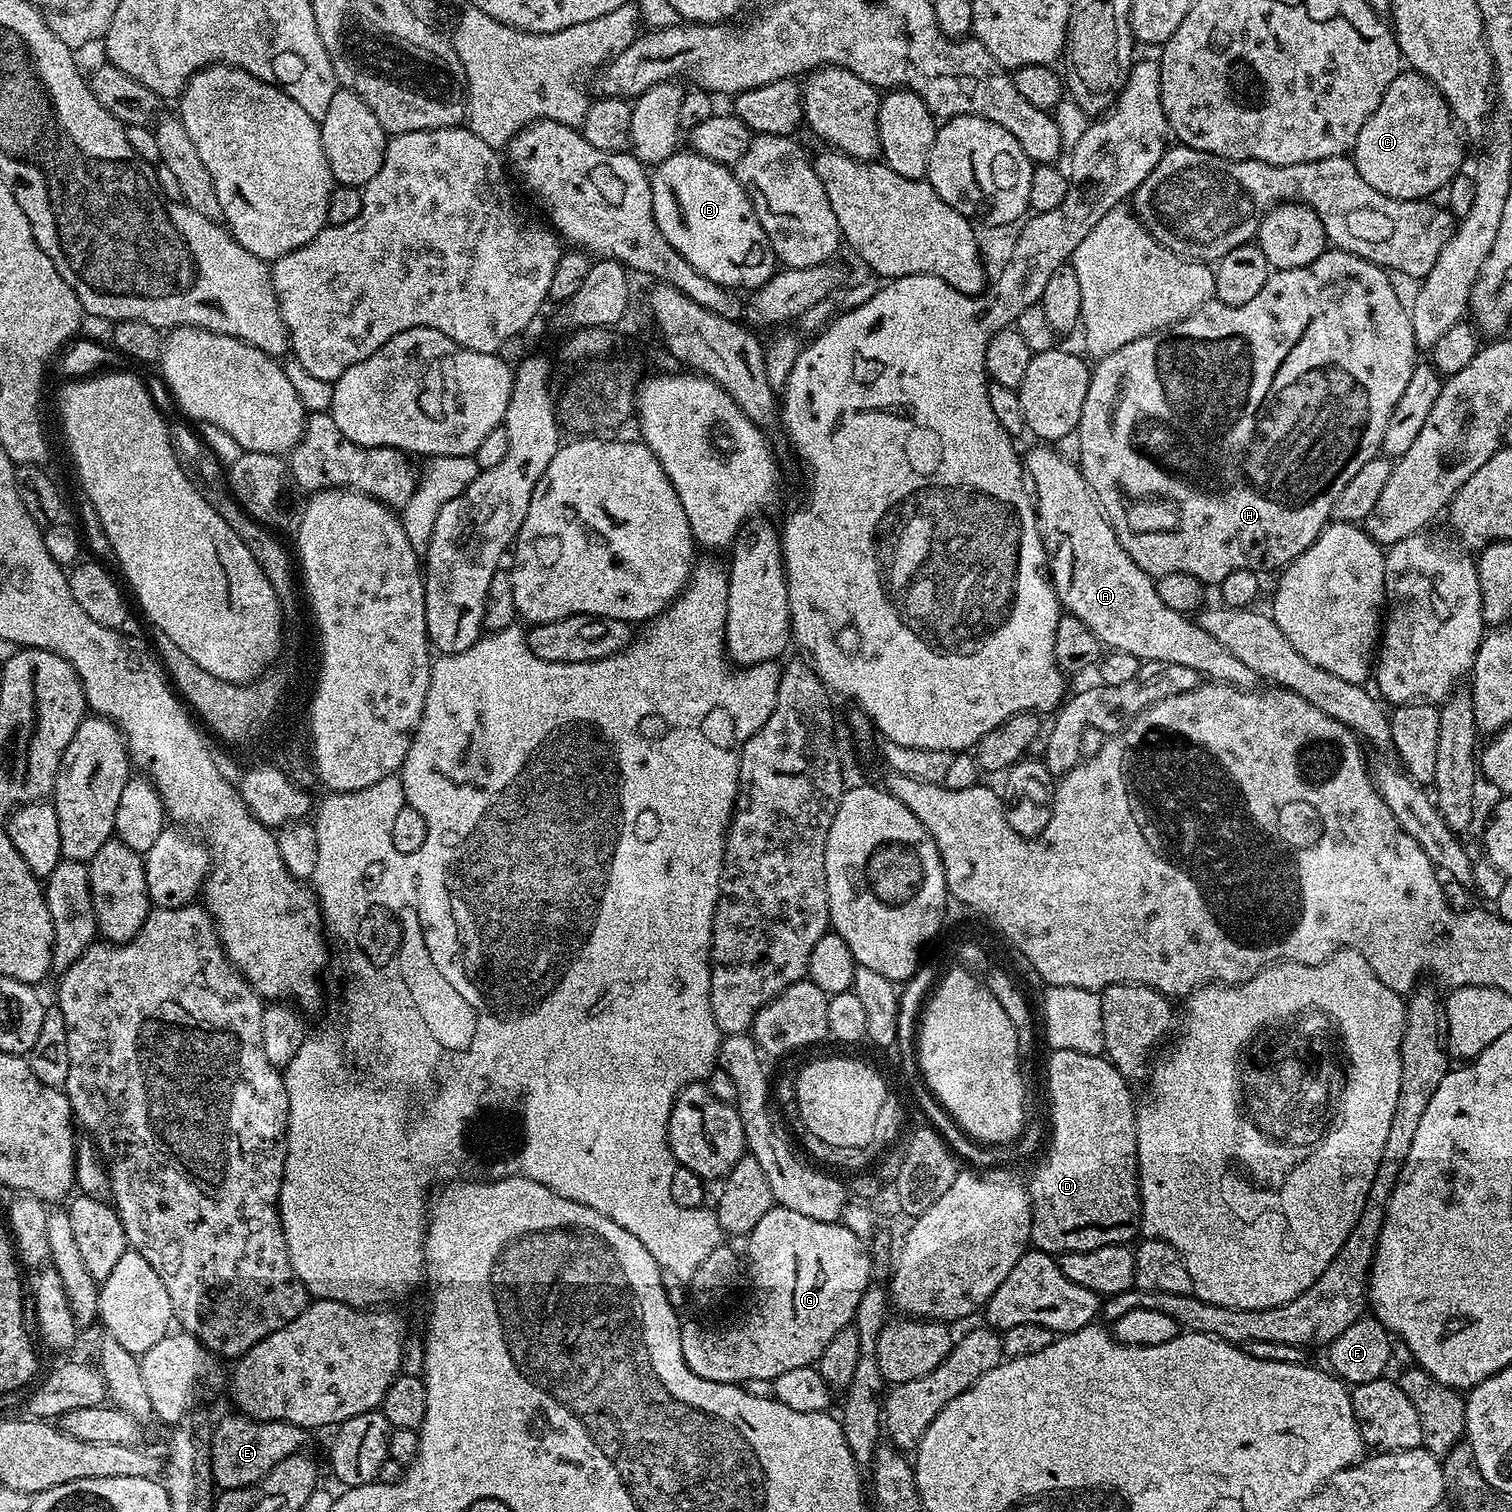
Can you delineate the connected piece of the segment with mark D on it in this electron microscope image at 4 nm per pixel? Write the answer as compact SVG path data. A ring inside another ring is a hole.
M1058 1049L1050 1056L1048 1100L1052 1103L1052 1126L1050 1122L1048 1157L1037 1166L1030 1183L1031 1243L1049 1254L1098 1250L1098 1246L1111 1244L1131 1245L1141 1231L1140 1179L1136 1173L1137 1105L1132 1104L1130 1081L1103 1055Z

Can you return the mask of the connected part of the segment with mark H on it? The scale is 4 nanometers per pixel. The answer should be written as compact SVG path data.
M1329 247L1318 258L1314 258L1312 264L1269 271L1266 286L1262 286L1262 290L1258 290L1257 296L1250 298L1250 302L1246 302L1242 306L1226 306L1213 298L1208 303L1203 304L1198 311L1191 312L1185 320L1179 320L1176 324L1171 324L1169 328L1164 328L1160 332L1152 332L1149 336L1143 336L1134 342L1126 342L1126 346L1114 350L1114 354L1099 357L1095 361L1096 368L1094 364L1088 378L1086 402L1082 402L1082 418L1078 429L1078 437L1080 436L1078 467L1081 474L1084 475L1084 481L1092 489L1096 503L1104 509L1108 523L1116 531L1118 542L1126 550L1126 554L1130 554L1130 558L1134 558L1134 562L1144 573L1153 578L1162 574L1194 574L1194 578L1198 578L1206 586L1218 586L1222 582L1222 578L1226 578L1226 574L1234 574L1234 570L1245 568L1251 572L1259 573L1260 567L1264 567L1266 571L1274 571L1273 573L1275 573L1291 564L1293 560L1298 559L1320 537L1320 533L1332 520L1334 502L1338 502L1338 494L1342 494L1346 482L1350 482L1350 478L1354 478L1354 474L1358 474L1358 470L1362 470L1362 466L1366 466L1366 462L1381 455L1386 426L1390 422L1390 414L1394 410L1394 406L1398 406L1398 398L1402 398L1402 390L1406 390L1406 386L1410 382L1410 374L1418 363L1418 357L1416 357L1418 349L1414 342L1412 317L1405 301L1404 304L1400 301L1400 296L1396 293L1391 279L1393 280L1393 277L1385 269L1379 268L1377 264L1363 260L1361 256L1356 256L1353 252L1344 252L1340 248Z

